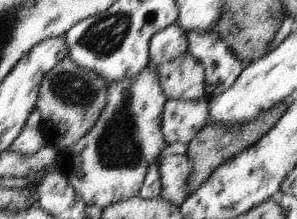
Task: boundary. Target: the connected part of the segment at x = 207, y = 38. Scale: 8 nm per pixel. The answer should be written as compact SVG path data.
M215 29L204 32L189 30L186 33L186 38L188 39L188 52L204 64L206 72L205 96L213 97L225 91L237 79L245 66L229 47L228 40L222 38Z

